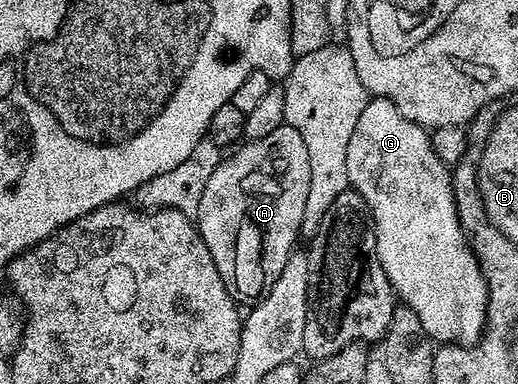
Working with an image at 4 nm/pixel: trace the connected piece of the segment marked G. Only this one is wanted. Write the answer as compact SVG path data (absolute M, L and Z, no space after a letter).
M369 97L366 108L362 108L362 116L358 116L358 124L350 136L350 144L346 144L346 172L348 173L348 185L353 190L357 190L366 200L370 208L370 216L374 224L374 240L376 241L376 251L378 260L382 264L382 272L386 272L386 280L392 286L393 295L403 305L408 306L422 320L422 328L426 328L429 338L436 344L471 344L479 342L480 337L484 335L486 323L488 320L488 285L484 279L484 271L480 268L480 262L476 259L476 253L473 252L471 245L460 226L460 217L456 211L456 190L452 186L452 178L449 167L444 165L432 147L432 140L429 131L425 127L414 124L406 120L398 112L398 108L390 100L385 98Z

